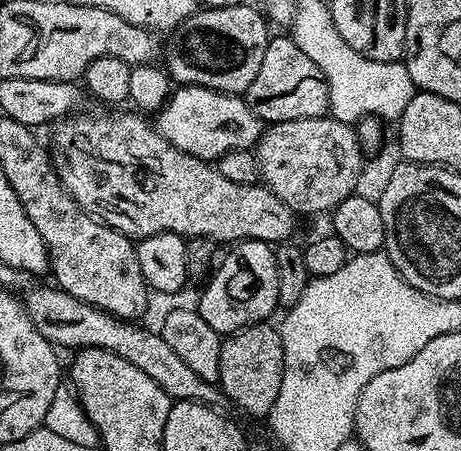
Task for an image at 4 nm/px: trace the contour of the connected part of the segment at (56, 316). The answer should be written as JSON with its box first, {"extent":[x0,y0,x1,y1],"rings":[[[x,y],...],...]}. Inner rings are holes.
{"extent":[18,281,217,405],"rings":[[[40,281],[33,283],[36,283],[33,287],[19,293],[18,299],[30,321],[34,321],[38,333],[42,333],[42,337],[46,337],[49,343],[60,349],[97,347],[103,351],[112,351],[118,357],[130,361],[130,365],[138,365],[138,369],[142,369],[146,377],[154,377],[154,381],[158,381],[160,388],[173,401],[194,399],[209,405],[217,402],[217,388],[202,381],[202,377],[198,377],[190,369],[190,365],[186,365],[186,361],[182,361],[182,357],[178,357],[178,353],[174,353],[174,349],[170,349],[170,345],[166,345],[166,341],[155,330],[147,331],[146,328],[140,327],[144,325],[136,321],[117,319],[109,311],[103,311],[100,307],[61,291],[59,286],[43,287]]]}

